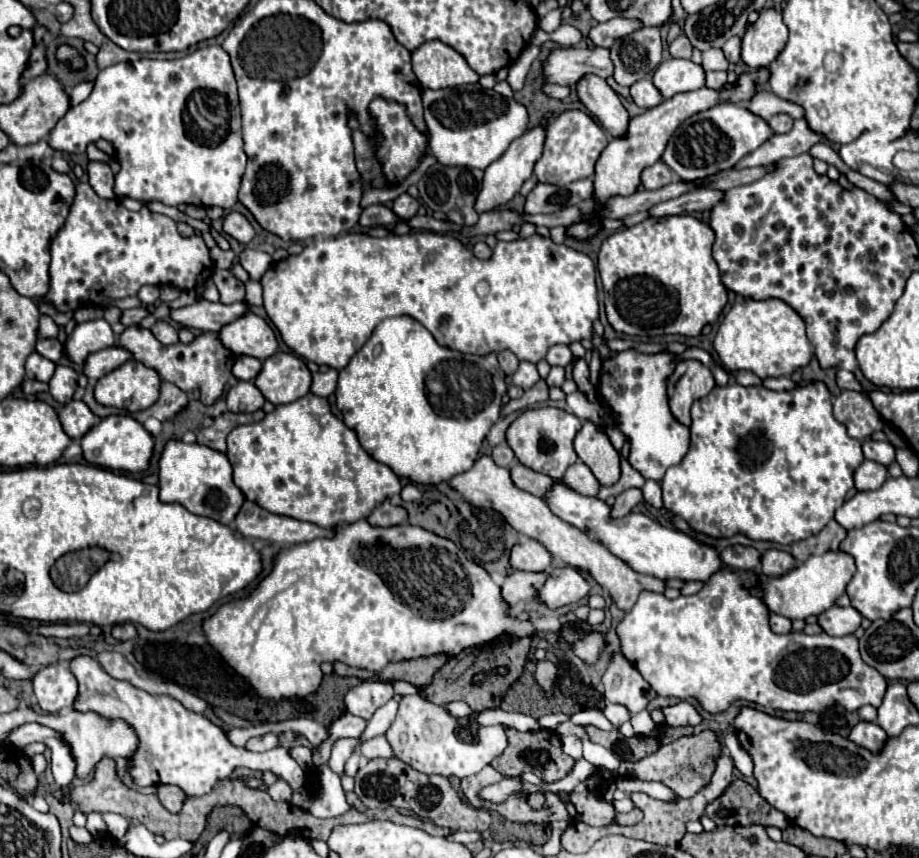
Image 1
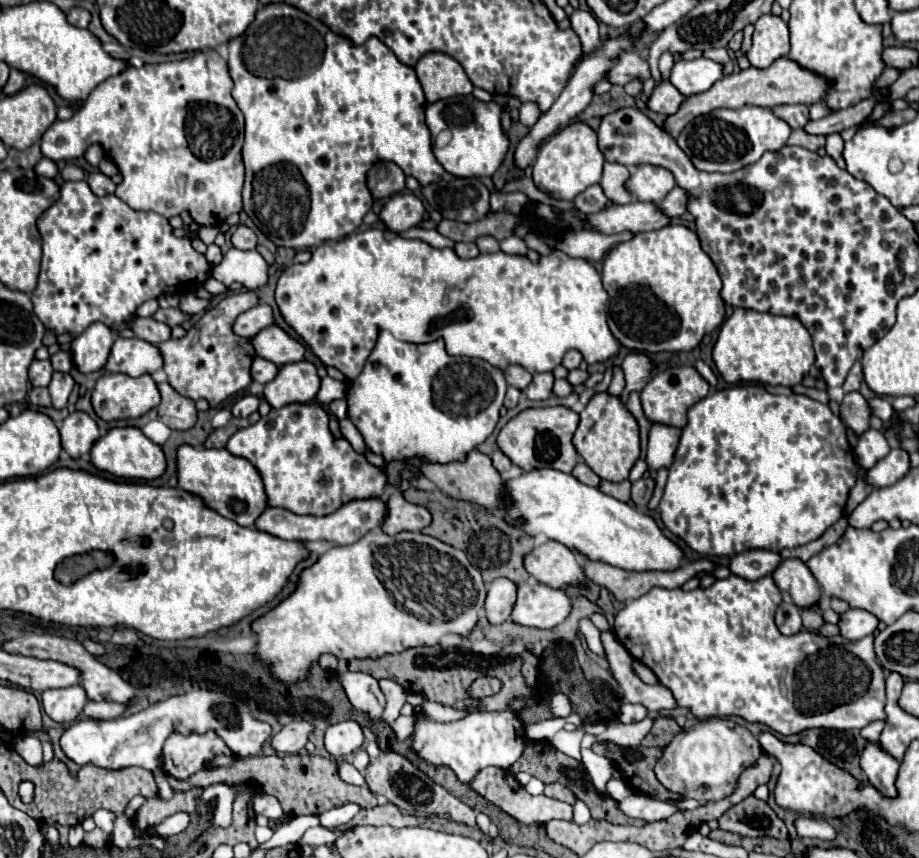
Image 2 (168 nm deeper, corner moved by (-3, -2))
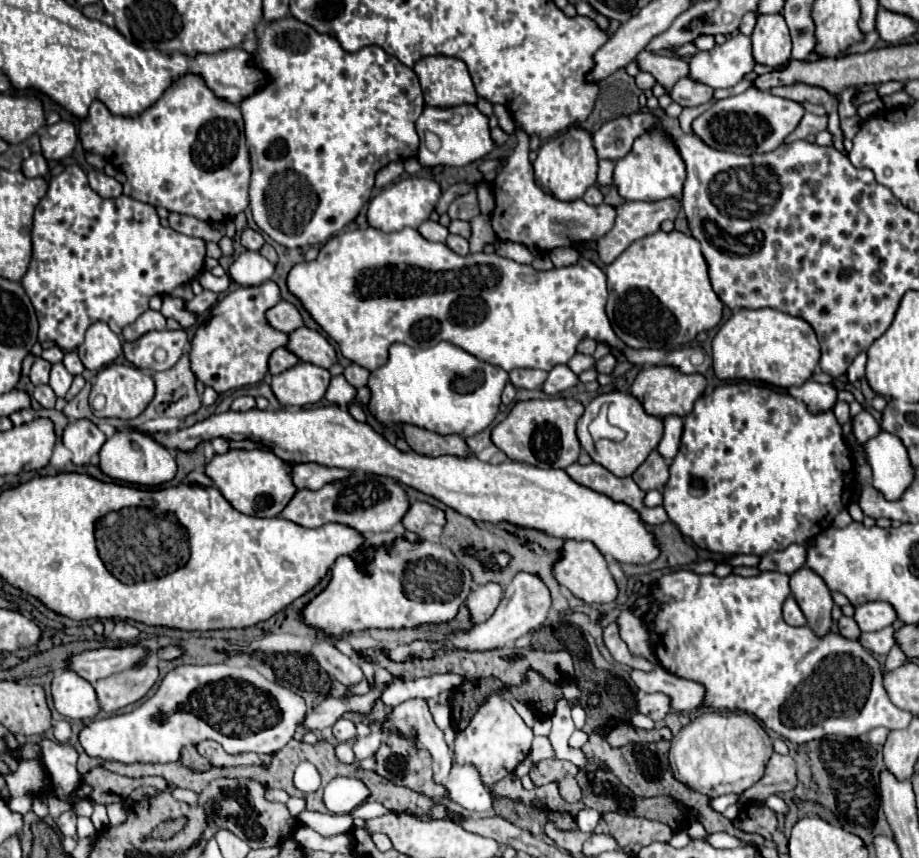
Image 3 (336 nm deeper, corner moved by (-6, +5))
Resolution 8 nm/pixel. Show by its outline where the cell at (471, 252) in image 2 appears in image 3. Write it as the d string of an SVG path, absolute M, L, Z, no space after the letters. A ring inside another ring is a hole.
M448 235L446 239L446 245L458 253L458 255L468 255L468 241L464 237L454 237L454 235Z

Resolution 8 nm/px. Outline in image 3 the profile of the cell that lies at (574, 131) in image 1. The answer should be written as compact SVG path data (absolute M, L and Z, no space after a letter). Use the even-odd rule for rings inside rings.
M576 127L546 141L540 147L538 157L534 161L534 173L544 193L550 193L560 201L580 199L584 191L596 183L596 173L598 173L598 155L590 145L590 133Z

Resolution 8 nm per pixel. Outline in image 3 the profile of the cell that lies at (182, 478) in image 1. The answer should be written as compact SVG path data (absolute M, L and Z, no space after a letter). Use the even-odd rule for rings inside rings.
M230 449L224 455L214 455L206 465L206 475L216 483L234 509L252 517L278 517L298 491L292 483L292 467L266 449Z

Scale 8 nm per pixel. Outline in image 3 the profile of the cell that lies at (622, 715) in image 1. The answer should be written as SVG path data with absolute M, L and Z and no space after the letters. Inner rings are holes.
M650 693L650 695L640 695L638 701L638 711L642 715L648 715L654 721L662 721L668 713L670 713L672 705L670 705L670 697L664 693Z

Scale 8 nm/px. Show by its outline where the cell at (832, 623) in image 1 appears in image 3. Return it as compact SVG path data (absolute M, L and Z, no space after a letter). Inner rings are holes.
M872 601L872 603L864 603L864 605L856 607L854 619L862 631L880 631L880 629L892 625L898 617L890 603Z

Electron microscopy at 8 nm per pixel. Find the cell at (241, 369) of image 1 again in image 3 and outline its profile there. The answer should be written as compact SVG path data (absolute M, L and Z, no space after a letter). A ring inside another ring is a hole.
M276 349L270 357L270 375L278 375L290 367L294 367L300 359L290 349Z

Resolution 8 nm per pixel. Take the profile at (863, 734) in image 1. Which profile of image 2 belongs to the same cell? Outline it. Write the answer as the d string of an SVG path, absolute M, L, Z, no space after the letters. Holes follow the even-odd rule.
M867 742L861 752L861 768L871 784L885 796L895 796L895 776L899 762L881 748L879 742Z

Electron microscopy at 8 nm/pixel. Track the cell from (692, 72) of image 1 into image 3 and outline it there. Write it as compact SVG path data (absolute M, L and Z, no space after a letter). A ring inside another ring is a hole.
M738 33L728 37L722 45L716 45L712 51L696 53L690 61L690 77L714 89L726 89L744 79L754 65L750 37Z

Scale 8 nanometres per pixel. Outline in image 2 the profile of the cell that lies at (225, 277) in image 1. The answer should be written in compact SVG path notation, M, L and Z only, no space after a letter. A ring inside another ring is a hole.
M233 292L223 296L209 312L201 316L201 320L187 330L187 334L179 340L167 340L157 344L163 356L163 370L169 378L169 384L183 396L191 400L205 398L211 408L217 408L223 400L243 390L251 382L251 362L255 358L255 350L251 340L243 340L231 332L231 320L253 308L259 302L255 292Z

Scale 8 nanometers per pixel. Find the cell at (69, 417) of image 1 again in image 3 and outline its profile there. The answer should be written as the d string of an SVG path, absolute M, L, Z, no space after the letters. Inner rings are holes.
M82 419L66 427L62 441L72 451L74 465L88 465L106 443L106 435L92 421Z

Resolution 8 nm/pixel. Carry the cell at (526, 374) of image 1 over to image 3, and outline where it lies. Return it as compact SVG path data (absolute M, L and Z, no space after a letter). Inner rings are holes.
M556 365L550 373L548 373L548 379L542 387L544 393L548 395L558 395L558 393L564 393L572 387L580 385L580 379L576 373L572 373L572 369L568 365Z

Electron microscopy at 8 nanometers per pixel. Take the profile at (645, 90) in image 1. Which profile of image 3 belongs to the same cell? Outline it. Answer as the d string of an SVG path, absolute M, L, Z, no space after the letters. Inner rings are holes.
M684 77L682 81L678 81L678 85L674 85L670 97L682 107L696 107L696 105L710 103L714 99L714 89L690 77Z

